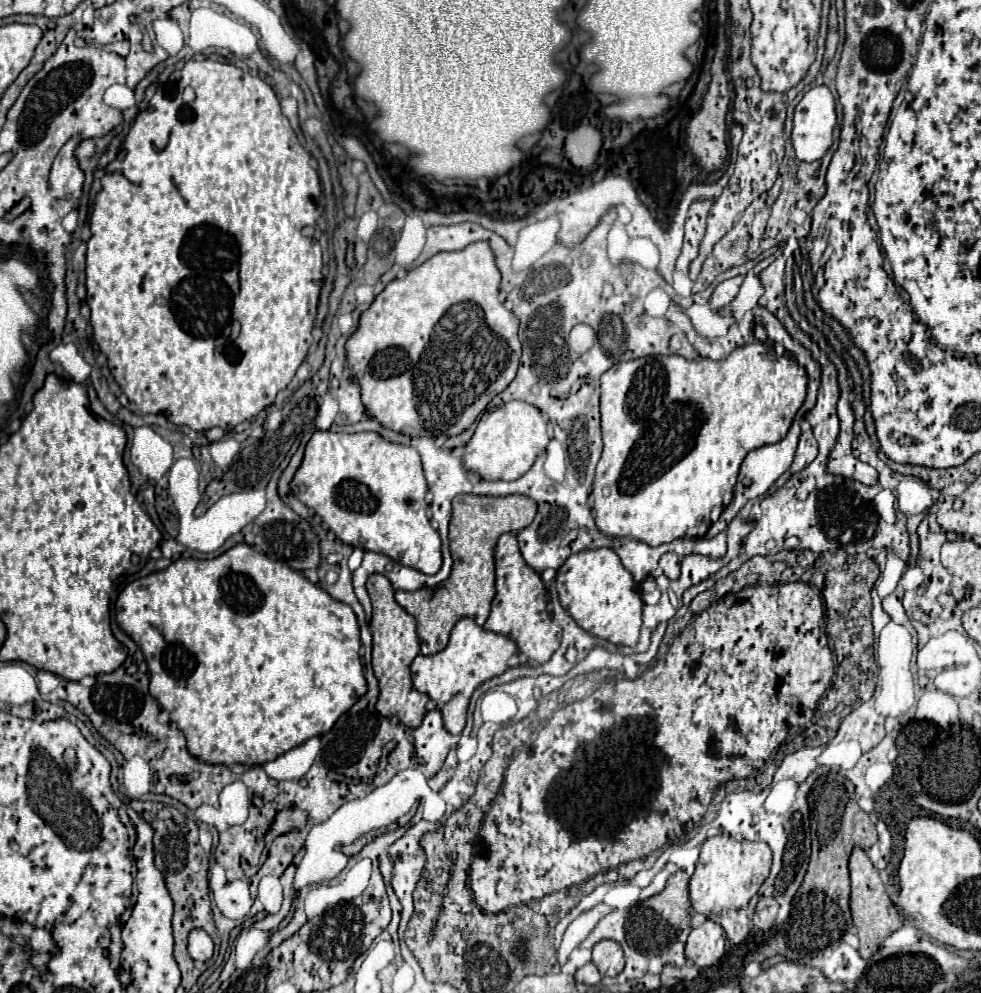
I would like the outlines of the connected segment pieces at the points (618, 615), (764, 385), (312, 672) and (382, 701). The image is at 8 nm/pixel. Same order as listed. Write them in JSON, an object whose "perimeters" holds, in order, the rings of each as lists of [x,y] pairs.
{"perimeters":[[[[602,547],[570,555],[558,569],[556,589],[562,607],[590,635],[606,639],[618,647],[634,647],[638,643],[644,601],[632,575],[624,569],[620,557],[612,549]]],[[[752,341],[744,347],[738,347],[732,351],[724,361],[712,361],[712,359],[700,359],[700,361],[688,361],[680,355],[650,355],[650,357],[640,357],[632,361],[620,361],[614,363],[602,377],[600,377],[600,415],[602,415],[602,439],[604,439],[604,451],[602,457],[596,465],[596,477],[594,477],[594,489],[592,489],[592,511],[594,511],[594,521],[600,533],[608,537],[630,537],[636,541],[642,541],[646,545],[662,545],[670,543],[674,539],[680,539],[688,533],[688,529],[704,523],[712,511],[712,507],[720,507],[724,503],[724,497],[732,493],[738,477],[740,463],[744,461],[746,453],[752,449],[758,449],[768,443],[778,443],[780,439],[786,437],[790,423],[804,403],[806,397],[806,385],[808,377],[804,369],[790,359],[788,355],[776,357],[772,347]]],[[[246,543],[236,545],[214,559],[180,557],[168,569],[154,571],[142,579],[132,581],[116,599],[116,621],[120,629],[130,635],[144,653],[150,673],[150,695],[160,703],[164,711],[170,713],[170,721],[176,723],[184,733],[188,753],[208,765],[264,765],[278,755],[294,749],[296,745],[308,741],[310,737],[328,733],[336,719],[344,715],[366,693],[366,679],[358,655],[360,629],[354,611],[346,603],[332,599],[320,585],[310,583],[300,571],[292,571],[290,567],[284,567],[284,563],[264,557]]],[[[376,573],[368,579],[368,595],[372,601],[372,621],[370,621],[370,631],[372,631],[372,667],[374,675],[378,679],[380,695],[376,703],[376,711],[390,719],[398,721],[406,727],[420,727],[424,719],[424,705],[428,697],[424,693],[418,693],[412,687],[412,677],[410,677],[410,663],[412,659],[420,653],[420,639],[416,635],[416,621],[412,615],[408,615],[394,599],[394,589],[390,581]]]]}

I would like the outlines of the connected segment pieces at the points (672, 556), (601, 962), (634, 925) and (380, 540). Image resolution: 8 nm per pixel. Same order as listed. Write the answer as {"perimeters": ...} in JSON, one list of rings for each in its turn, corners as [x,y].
{"perimeters":[[[[664,553],[660,557],[660,571],[668,577],[668,579],[678,579],[680,577],[680,557],[676,553]]],[[[602,939],[594,945],[594,955],[592,955],[592,963],[598,967],[598,971],[602,975],[608,977],[616,977],[622,973],[624,969],[624,955],[622,955],[622,947],[620,943],[612,941],[612,939]]],[[[678,871],[668,879],[662,893],[632,907],[626,923],[626,941],[632,949],[648,955],[658,955],[662,949],[666,949],[670,943],[678,939],[684,927],[690,925],[692,905],[688,899],[688,879],[690,877],[684,871]]],[[[314,431],[310,437],[304,459],[290,481],[290,489],[298,501],[314,509],[314,513],[328,525],[328,529],[346,545],[360,547],[364,551],[374,551],[388,555],[400,565],[412,567],[420,573],[434,575],[440,569],[440,535],[430,527],[426,515],[426,479],[422,473],[420,455],[416,449],[384,441],[376,433],[332,433],[332,431]]]]}

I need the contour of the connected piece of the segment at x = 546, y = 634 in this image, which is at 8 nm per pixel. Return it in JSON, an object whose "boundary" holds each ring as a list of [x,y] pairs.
{"boundary":[[[512,533],[500,535],[494,549],[494,561],[496,561],[496,595],[492,601],[490,617],[484,623],[484,629],[510,637],[516,643],[518,651],[526,655],[528,665],[540,667],[560,647],[562,637],[560,625],[556,625],[548,615],[544,583],[540,575],[532,571],[532,567],[528,567],[526,561],[522,559],[516,535]]]}

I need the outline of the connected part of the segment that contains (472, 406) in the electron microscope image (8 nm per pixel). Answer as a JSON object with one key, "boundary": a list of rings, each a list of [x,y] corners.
{"boundary":[[[480,241],[468,245],[462,251],[438,253],[432,259],[428,259],[426,263],[422,263],[420,267],[408,271],[406,277],[390,281],[384,287],[384,291],[374,299],[374,303],[362,313],[356,333],[346,341],[348,369],[352,371],[352,377],[356,379],[358,387],[360,387],[366,413],[370,417],[378,419],[378,423],[382,427],[396,431],[396,433],[402,433],[402,435],[408,435],[408,437],[434,437],[434,439],[438,439],[440,435],[452,437],[452,435],[466,431],[478,419],[478,415],[486,409],[490,399],[496,397],[500,391],[504,391],[504,387],[508,387],[508,383],[516,377],[516,369],[518,369],[518,361],[520,361],[520,353],[522,353],[522,345],[518,341],[518,317],[502,305],[502,301],[498,297],[498,287],[500,287],[500,271],[496,267],[492,249],[488,247],[488,243],[480,243]]]}

